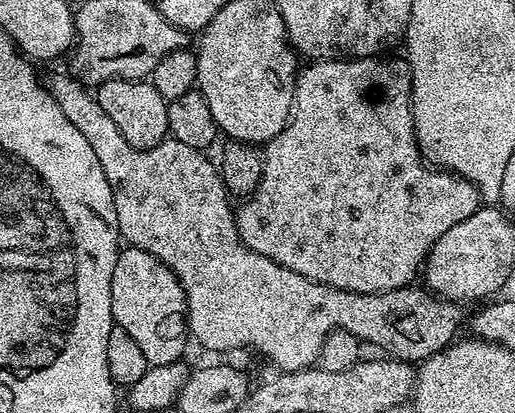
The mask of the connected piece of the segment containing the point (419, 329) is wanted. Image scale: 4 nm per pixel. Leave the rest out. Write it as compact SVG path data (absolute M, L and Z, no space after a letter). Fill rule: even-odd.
M68 73L62 75L53 75L47 79L49 95L55 97L55 105L59 105L59 109L63 109L67 121L71 121L71 125L75 125L75 129L79 129L79 133L83 133L87 145L91 145L91 150L95 152L95 157L99 157L99 165L103 165L103 173L107 177L107 185L111 185L111 197L115 201L115 217L117 218L117 234L130 247L138 247L147 253L151 253L162 263L167 265L167 269L171 269L171 273L175 273L175 277L179 281L179 285L185 294L187 301L187 331L190 336L197 338L197 343L201 347L206 347L209 351L237 351L240 347L250 347L253 351L258 351L261 355L266 355L271 362L278 368L278 372L287 371L303 371L306 367L312 367L317 362L323 341L333 331L346 331L351 333L362 344L378 347L378 352L384 353L390 359L403 359L406 363L416 364L418 361L424 361L431 358L435 353L444 351L450 343L454 342L455 336L458 334L457 326L461 323L461 307L460 302L451 299L442 299L440 295L433 294L428 289L420 291L417 285L408 287L400 287L394 291L384 291L383 293L371 293L364 295L363 293L355 293L354 291L344 291L338 287L332 287L326 283L319 281L311 281L307 277L303 277L299 273L295 273L291 269L287 269L283 265L279 265L275 261L271 261L267 257L263 257L263 253L255 253L251 249L247 249L243 245L243 241L239 237L239 229L237 228L237 217L235 214L234 204L231 202L231 196L225 190L224 182L219 174L218 168L208 158L206 152L191 149L191 145L183 145L179 141L175 141L171 137L166 137L159 145L155 145L151 149L135 149L131 145L127 145L127 141L123 137L123 133L119 133L119 129L115 129L115 121L111 121L111 117L107 117L107 113L103 113L102 107L99 105L96 94L84 83L74 79Z

